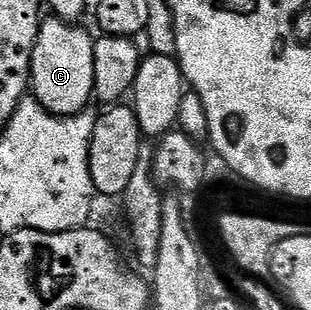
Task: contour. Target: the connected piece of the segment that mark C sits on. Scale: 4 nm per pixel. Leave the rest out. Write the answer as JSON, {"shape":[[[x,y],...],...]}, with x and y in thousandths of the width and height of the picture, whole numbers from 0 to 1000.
{"shape":[[[177,55],[145,58],[132,71],[103,174],[96,294],[164,371],[228,377],[299,329],[302,113],[264,90]]]}

